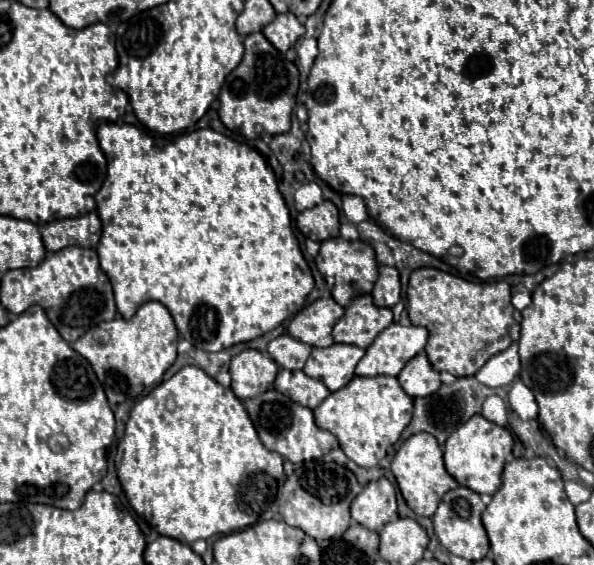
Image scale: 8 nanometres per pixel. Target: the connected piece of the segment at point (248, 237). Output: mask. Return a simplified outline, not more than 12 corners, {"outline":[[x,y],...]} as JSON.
{"outline":[[98,126],[118,312],[206,352],[312,272],[260,152]]}

